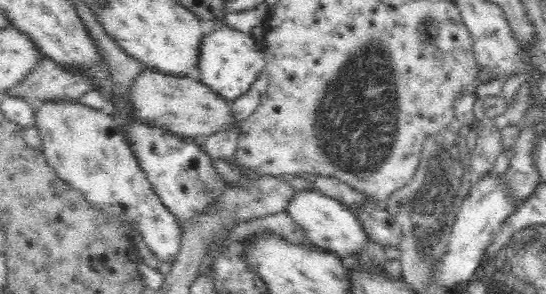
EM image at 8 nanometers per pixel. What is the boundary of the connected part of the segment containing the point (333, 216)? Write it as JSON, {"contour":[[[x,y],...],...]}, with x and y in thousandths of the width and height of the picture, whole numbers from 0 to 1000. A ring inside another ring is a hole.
{"contour":[[[540,643],[520,704],[522,731],[555,786],[560,813],[590,847],[610,854],[619,871],[654,864],[661,827],[672,813],[661,762],[650,748],[632,694],[571,643]]]}

